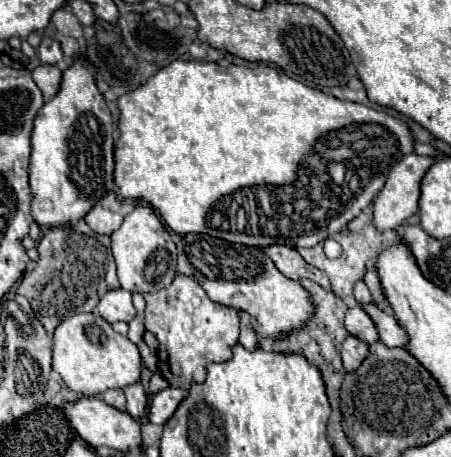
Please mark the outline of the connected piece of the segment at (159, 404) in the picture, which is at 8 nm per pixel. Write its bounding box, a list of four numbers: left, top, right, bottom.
[148,387,186,425]

